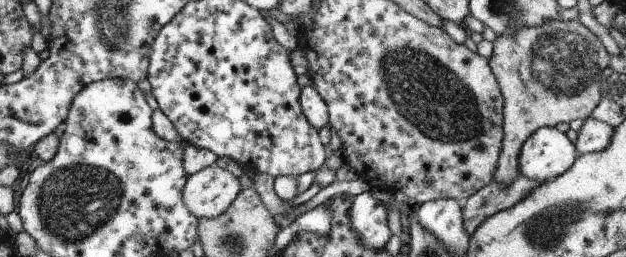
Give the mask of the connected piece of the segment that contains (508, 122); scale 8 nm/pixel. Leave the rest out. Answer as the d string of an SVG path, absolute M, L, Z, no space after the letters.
M551 21L540 27L525 27L520 31L507 31L493 43L490 69L503 97L503 146L494 181L510 185L519 175L519 155L522 144L543 127L555 127L573 120L585 121L593 114L606 93L606 74L610 55L602 42L588 28L577 21Z

